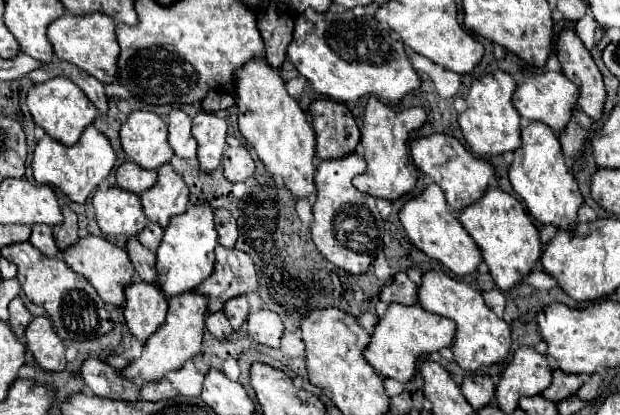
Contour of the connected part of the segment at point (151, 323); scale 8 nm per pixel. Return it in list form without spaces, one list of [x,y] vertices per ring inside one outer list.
[[[141,280],[131,282],[125,288],[125,322],[133,336],[145,342],[165,320],[167,300],[161,296],[155,284],[145,284]]]

